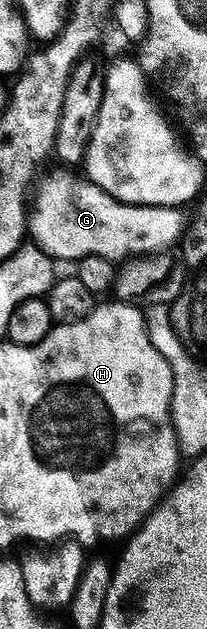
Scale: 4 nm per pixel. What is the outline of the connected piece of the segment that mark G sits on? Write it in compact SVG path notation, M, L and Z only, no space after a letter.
M57 168L39 183L38 190L34 195L32 193L32 200L28 205L29 240L43 249L51 259L74 263L88 255L100 255L104 259L118 263L131 256L169 250L170 244L174 240L175 244L183 234L184 217L182 221L181 208L168 205L129 205L108 195L85 176L79 175L78 178L74 178L69 168Z

